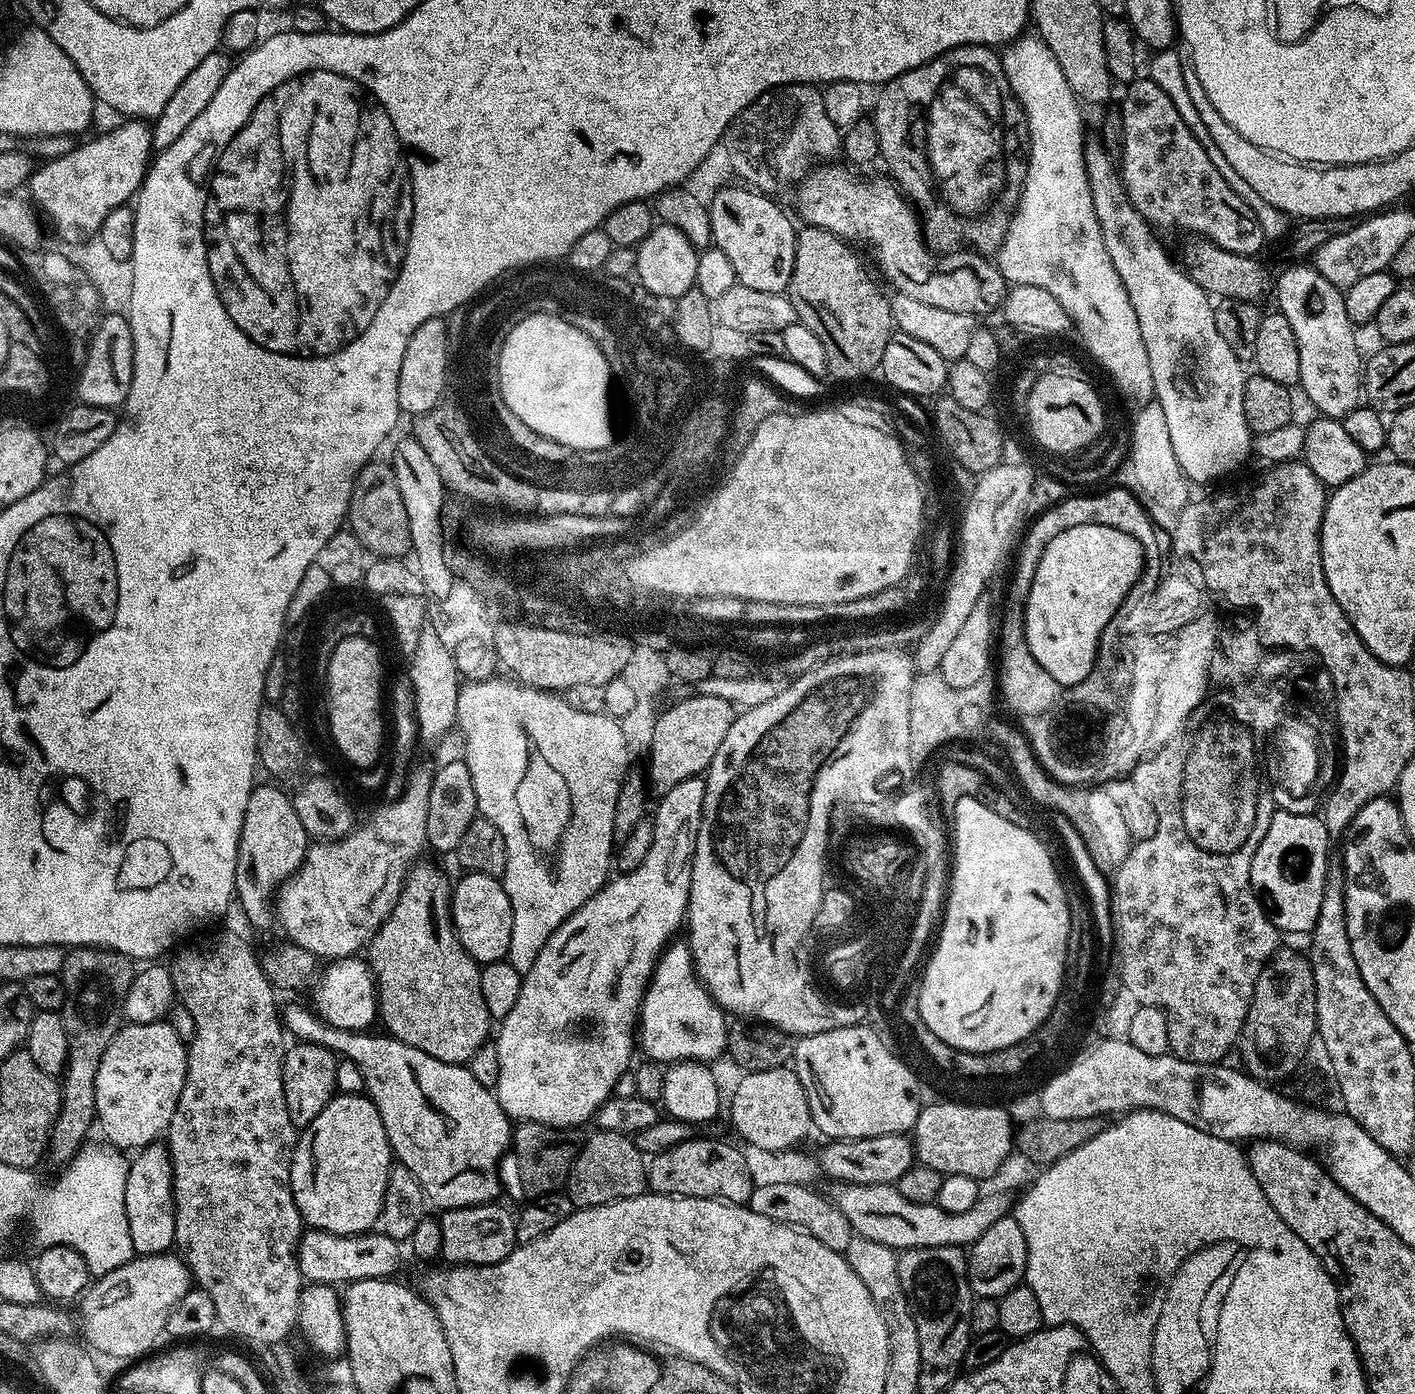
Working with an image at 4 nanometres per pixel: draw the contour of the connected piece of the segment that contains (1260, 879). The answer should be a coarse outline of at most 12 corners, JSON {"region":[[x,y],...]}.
{"region":[[1273,811],[1250,882],[1272,925],[1308,934],[1330,837],[1319,815]]}

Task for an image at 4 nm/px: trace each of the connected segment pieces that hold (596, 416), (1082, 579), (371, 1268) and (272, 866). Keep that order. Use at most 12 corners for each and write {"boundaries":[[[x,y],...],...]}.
{"boundaries":[[[550,313],[505,338],[502,398],[578,451],[613,441],[614,372]],[[1110,526],[1049,542],[1024,600],[1054,682],[1091,675],[1143,546]],[[305,1231],[300,1275],[313,1284],[397,1275],[401,1245],[385,1232]],[[257,783],[238,842],[235,899],[256,928],[310,837],[291,795]]]}

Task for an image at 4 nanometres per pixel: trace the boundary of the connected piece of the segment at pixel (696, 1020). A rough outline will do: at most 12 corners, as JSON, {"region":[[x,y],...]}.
{"region":[[692,949],[661,952],[640,1003],[649,1060],[713,1062],[729,1021]]}

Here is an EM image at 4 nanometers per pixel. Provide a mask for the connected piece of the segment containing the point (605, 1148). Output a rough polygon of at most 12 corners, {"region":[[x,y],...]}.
{"region":[[593,1131],[566,1193],[576,1208],[645,1195],[635,1139]]}

